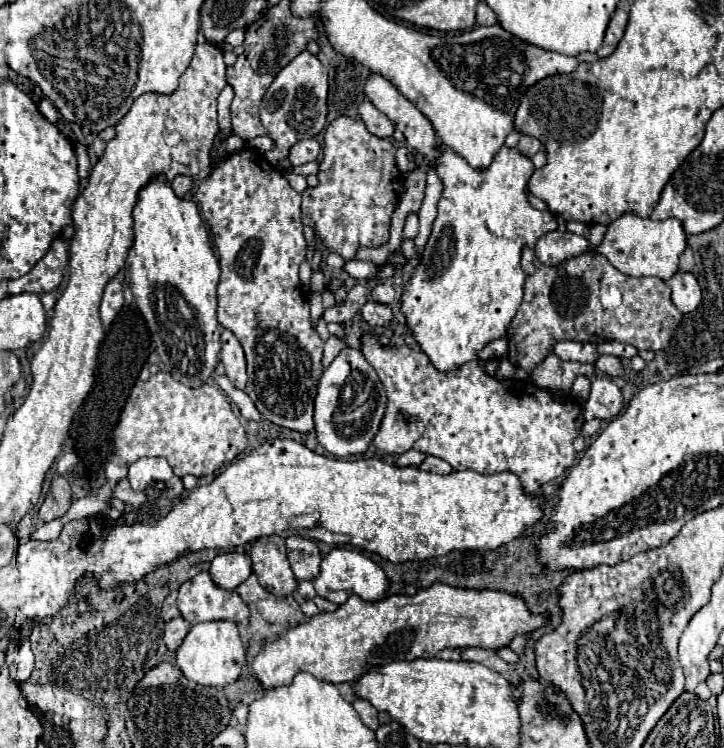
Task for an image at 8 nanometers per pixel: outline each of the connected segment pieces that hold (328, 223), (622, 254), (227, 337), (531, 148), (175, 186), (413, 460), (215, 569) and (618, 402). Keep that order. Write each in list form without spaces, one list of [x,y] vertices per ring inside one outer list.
[[[351,117],[335,119],[325,131],[325,141],[323,141],[325,157],[317,173],[319,185],[313,189],[309,187],[305,189],[301,213],[303,213],[303,223],[311,225],[325,243],[325,247],[333,253],[339,253],[345,261],[351,261],[359,247],[379,247],[389,239],[389,221],[399,201],[399,195],[403,193],[403,177],[395,165],[395,151],[397,147],[391,141],[371,135],[365,129],[363,121],[355,121]]]
[[[627,213],[607,227],[605,239],[599,247],[595,247],[595,253],[605,255],[613,267],[617,267],[621,273],[627,273],[631,277],[653,275],[659,279],[667,279],[677,273],[679,255],[683,253],[685,245],[687,241],[685,241],[685,231],[681,227],[681,221],[677,219],[651,221]]]
[[[223,329],[223,333],[221,333],[221,363],[225,365],[229,381],[237,389],[245,389],[247,373],[245,373],[243,347],[229,329]]]
[[[523,135],[521,137],[521,141],[519,141],[519,151],[521,153],[525,153],[525,155],[529,155],[529,157],[533,157],[541,147],[543,147],[543,143],[539,141],[539,139],[535,139],[535,137],[529,137],[529,135]]]
[[[177,175],[173,181],[171,181],[171,189],[175,191],[177,197],[185,197],[193,187],[193,177],[189,175]]]
[[[407,451],[407,453],[403,453],[403,455],[397,459],[395,465],[397,465],[397,467],[409,467],[409,465],[419,467],[423,459],[425,459],[423,453],[419,453],[419,451]]]
[[[223,553],[213,559],[209,573],[217,587],[235,591],[251,575],[251,561],[243,553]]]
[[[593,377],[591,393],[585,401],[585,421],[613,419],[623,409],[623,395],[611,377]]]

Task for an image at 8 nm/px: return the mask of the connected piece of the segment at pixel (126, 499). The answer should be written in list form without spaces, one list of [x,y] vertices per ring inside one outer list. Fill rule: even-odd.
[[[121,479],[115,489],[113,489],[113,497],[121,499],[123,503],[129,503],[129,505],[135,505],[135,507],[141,507],[147,503],[147,497],[143,497],[143,493],[135,493],[129,485],[127,479]]]

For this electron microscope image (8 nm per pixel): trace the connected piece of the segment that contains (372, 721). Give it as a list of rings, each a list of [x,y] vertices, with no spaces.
[[[357,697],[357,699],[353,701],[353,707],[355,707],[355,711],[361,715],[361,721],[363,721],[369,729],[377,729],[377,727],[379,727],[379,723],[377,723],[377,709],[375,709],[369,701]]]

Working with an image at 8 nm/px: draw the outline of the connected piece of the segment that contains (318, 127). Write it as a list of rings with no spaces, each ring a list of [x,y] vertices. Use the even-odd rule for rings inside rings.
[[[309,51],[299,53],[287,67],[279,71],[259,107],[261,123],[275,143],[275,147],[265,153],[271,165],[283,161],[295,143],[311,139],[323,131],[327,123],[327,89],[327,69]]]

